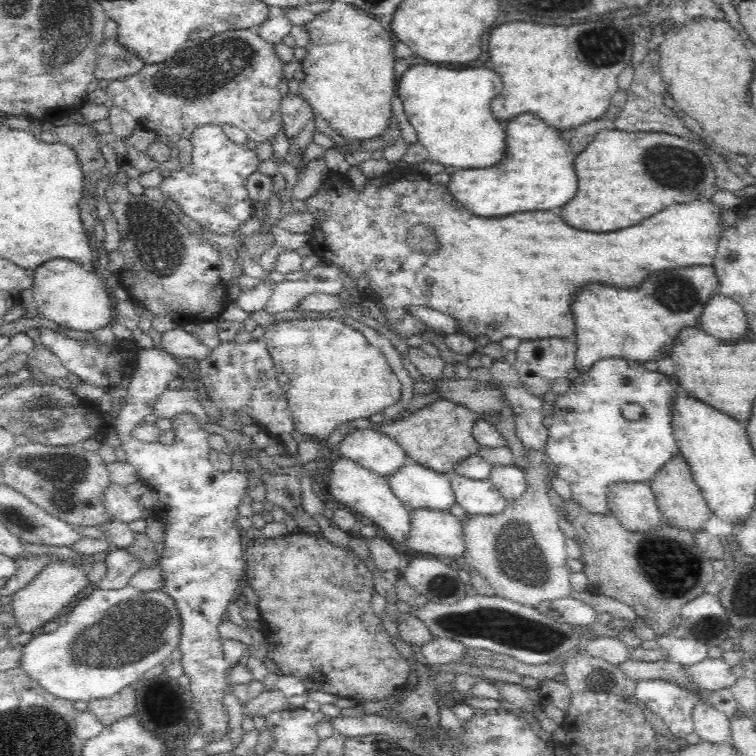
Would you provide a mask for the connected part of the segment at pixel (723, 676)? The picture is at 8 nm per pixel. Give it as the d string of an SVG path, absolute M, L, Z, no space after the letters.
M706 658L695 666L686 668L689 676L708 692L731 689L738 683L739 677L734 668L724 658Z

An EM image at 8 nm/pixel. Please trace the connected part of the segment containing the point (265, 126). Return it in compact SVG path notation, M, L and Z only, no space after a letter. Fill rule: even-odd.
M258 28L230 29L216 33L166 62L146 64L138 74L108 83L105 93L114 106L124 108L136 119L138 127L151 128L156 133L190 138L202 126L229 124L244 129L248 139L262 143L282 131L280 104L284 94L280 93L278 84L283 77L284 63L276 54L274 44L264 40Z

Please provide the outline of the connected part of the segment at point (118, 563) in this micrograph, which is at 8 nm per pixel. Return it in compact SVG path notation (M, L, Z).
M111 548L105 560L106 574L98 582L92 582L93 590L124 588L132 576L139 571L139 562L125 549Z

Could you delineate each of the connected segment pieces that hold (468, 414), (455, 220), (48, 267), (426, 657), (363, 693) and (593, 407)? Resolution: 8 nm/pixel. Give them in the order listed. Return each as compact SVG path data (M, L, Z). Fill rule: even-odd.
M442 398L396 421L385 421L372 428L388 435L406 452L410 460L443 475L453 475L458 464L479 455L481 446L472 434L479 419L468 408Z
M400 170L398 172L386 172L386 174L380 177L370 178L366 182L365 192L356 193L350 182L345 178L344 175L336 172L328 173L328 177L322 182L322 187L319 188L310 196L310 198L304 200L306 203L307 210L316 217L321 215L322 222L317 223L316 226L311 230L310 247L313 249L313 253L318 256L321 262L326 262L341 268L347 272L347 276L350 276L352 280L365 280L367 288L369 288L368 295L369 300L374 300L377 304L382 306L384 310L384 320L390 328L391 334L400 336L400 338L412 338L416 334L422 334L428 330L428 324L419 320L415 314L411 312L411 307L426 307L432 308L442 314L446 314L452 318L455 329L467 336L468 338L478 338L478 336L486 336L489 342L499 342L506 336L514 336L514 338L520 338L520 340L536 340L542 338L564 338L576 343L576 326L574 312L572 312L572 304L574 304L574 298L576 294L580 292L580 288L584 288L586 284L592 284L592 282L604 282L610 286L616 286L616 288L636 288L640 286L648 276L656 274L656 272L666 272L666 270L678 270L678 268L694 268L694 266L713 266L714 258L717 254L718 240L722 237L724 232L724 222L722 222L722 206L714 204L712 200L692 200L690 202L682 204L674 204L670 208L664 208L662 212L642 220L642 224L636 224L634 228L624 228L622 232L604 232L604 234L596 234L596 232L582 232L582 230L576 230L576 228L570 228L558 214L554 212L526 212L518 213L516 215L506 215L506 220L486 220L480 219L472 213L466 211L462 206L458 205L454 198L450 195L446 185L439 185L430 182L430 176L418 178L416 174L414 176L404 176ZM416 225L428 225L434 227L437 233L437 240L439 240L438 252L433 256L418 255L412 253L408 246L405 245L405 234L409 228Z
M65 259L50 260L34 270L32 290L39 315L66 330L96 332L106 326L111 327L116 320L115 308L106 291L104 277L91 268Z
M433 638L414 647L427 666L460 662L464 658L464 649L464 645L449 638Z
M288 532L276 538L266 538L264 536L256 539L244 539L245 549L245 580L244 582L251 586L252 590L258 596L259 613L263 625L263 633L266 637L267 644L270 647L268 657L272 658L272 662L276 662L276 666L280 668L281 675L294 676L303 682L312 683L310 675L319 673L326 679L325 684L312 683L312 691L323 691L328 694L340 697L344 700L352 700L352 702L384 702L392 698L394 693L400 692L409 684L408 676L410 676L410 666L407 659L398 653L391 637L388 635L381 620L374 615L374 611L370 612L370 596L375 592L373 590L373 578L370 569L365 565L352 550L335 546L322 536L322 534L308 534L304 532Z
M622 358L600 360L588 372L574 378L565 394L558 395L552 404L553 423L548 429L545 451L547 463L555 466L555 478L569 484L571 502L589 514L610 517L608 506L613 501L610 488L614 484L638 482L650 485L664 464L681 455L672 429L672 406L679 394L680 388L674 388L664 372L650 371L643 364ZM633 402L644 410L644 416L636 421L628 420L622 414L622 407Z

